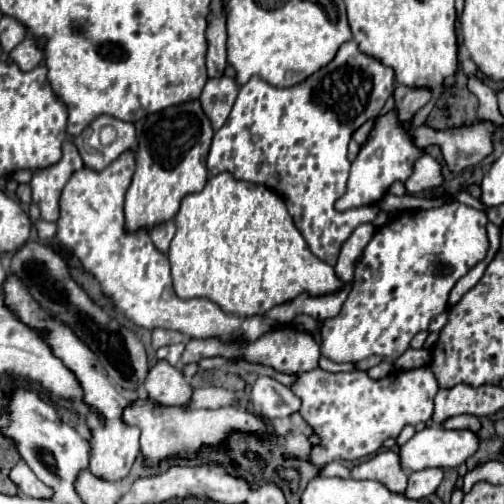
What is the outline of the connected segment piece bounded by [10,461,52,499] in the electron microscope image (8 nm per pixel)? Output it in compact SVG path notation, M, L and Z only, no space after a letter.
M18 461L16 467L12 467L10 471L10 479L22 489L24 495L34 497L34 499L48 499L52 497L52 489L48 489L34 473L32 469L28 469L28 465L24 461Z

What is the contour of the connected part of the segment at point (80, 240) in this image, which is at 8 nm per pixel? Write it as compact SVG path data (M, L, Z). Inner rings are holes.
M124 151L114 163L96 173L90 167L76 171L68 185L62 189L60 197L60 217L56 221L56 237L64 243L82 263L82 267L94 275L100 283L102 293L110 297L116 309L124 313L134 325L144 329L174 329L194 339L236 339L256 341L260 335L268 333L276 321L266 317L238 317L224 313L218 305L208 299L182 301L172 289L170 263L164 253L160 253L148 235L148 229L138 229L134 233L124 227L124 195L134 175L134 151Z

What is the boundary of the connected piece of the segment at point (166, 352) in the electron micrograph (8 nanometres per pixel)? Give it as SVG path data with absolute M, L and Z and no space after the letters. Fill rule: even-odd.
M176 343L176 345L166 345L166 347L160 347L156 351L156 357L160 361L168 361L170 365L180 365L180 355L184 351L184 343Z

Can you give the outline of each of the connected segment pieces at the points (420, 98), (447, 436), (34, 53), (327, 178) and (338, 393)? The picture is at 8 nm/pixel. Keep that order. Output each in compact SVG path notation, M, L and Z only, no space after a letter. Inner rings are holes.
M396 85L394 87L394 111L398 115L398 119L410 121L418 109L422 109L428 101L430 101L430 91L428 89L420 89L420 87L404 87L404 85Z
M432 425L432 427L424 427L416 431L416 435L400 447L398 455L400 455L402 469L408 473L414 473L414 471L422 471L428 467L440 467L440 469L458 467L470 455L474 455L476 449L478 449L478 437L472 431L448 431L438 425Z
M26 35L24 41L20 45L16 45L16 49L12 49L10 57L22 71L30 71L42 63L44 53L38 49L36 39L32 35Z
M346 41L326 67L292 87L280 89L268 85L260 77L252 77L246 85L240 87L240 95L232 107L232 113L228 115L226 123L214 133L208 155L208 171L210 175L230 171L236 179L266 185L272 191L280 193L310 251L334 267L342 243L352 235L358 225L372 221L380 211L378 205L336 211L334 203L346 193L346 181L350 171L348 141L360 125L364 125L368 119L378 117L380 109L392 93L392 85L394 71L376 61L374 57L364 55L358 49L356 41Z
M316 367L300 373L290 389L302 401L298 413L320 437L320 445L312 445L308 463L322 467L334 459L362 459L376 453L386 439L398 437L406 425L426 423L432 417L438 383L430 367L398 371L382 379L370 379L366 371L328 373Z

